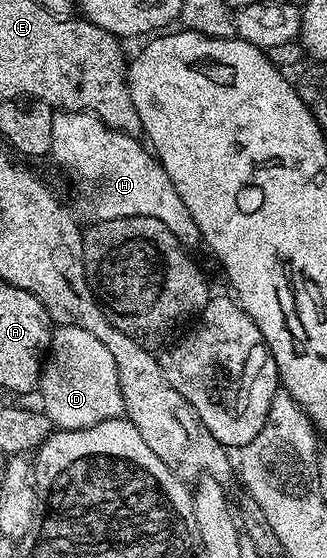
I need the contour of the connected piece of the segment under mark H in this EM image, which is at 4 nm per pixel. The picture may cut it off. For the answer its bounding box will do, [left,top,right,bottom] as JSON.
[49,111,201,247]

